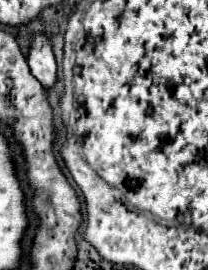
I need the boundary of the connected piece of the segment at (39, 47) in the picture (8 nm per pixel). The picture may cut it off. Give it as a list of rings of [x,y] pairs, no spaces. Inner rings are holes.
[[[39,32],[39,34],[31,34],[29,38],[29,56],[27,56],[31,74],[45,86],[51,88],[55,84],[55,76],[57,76],[57,64],[55,64],[55,56],[51,50],[51,40]]]

